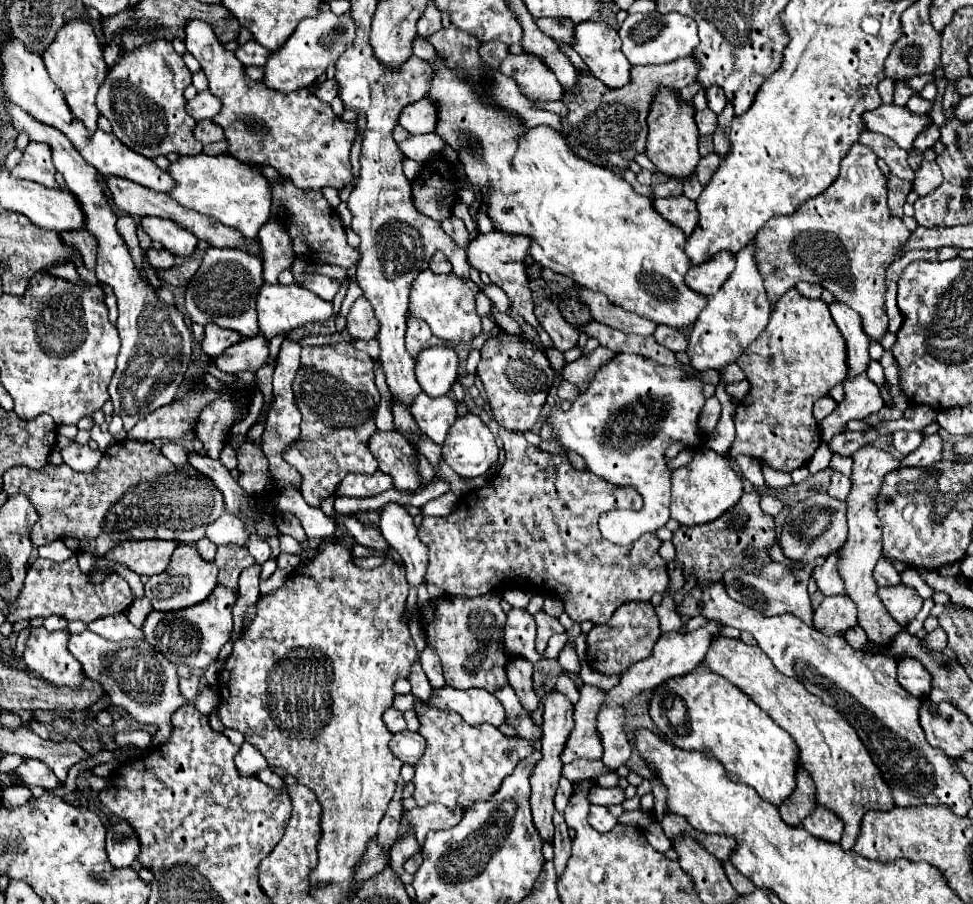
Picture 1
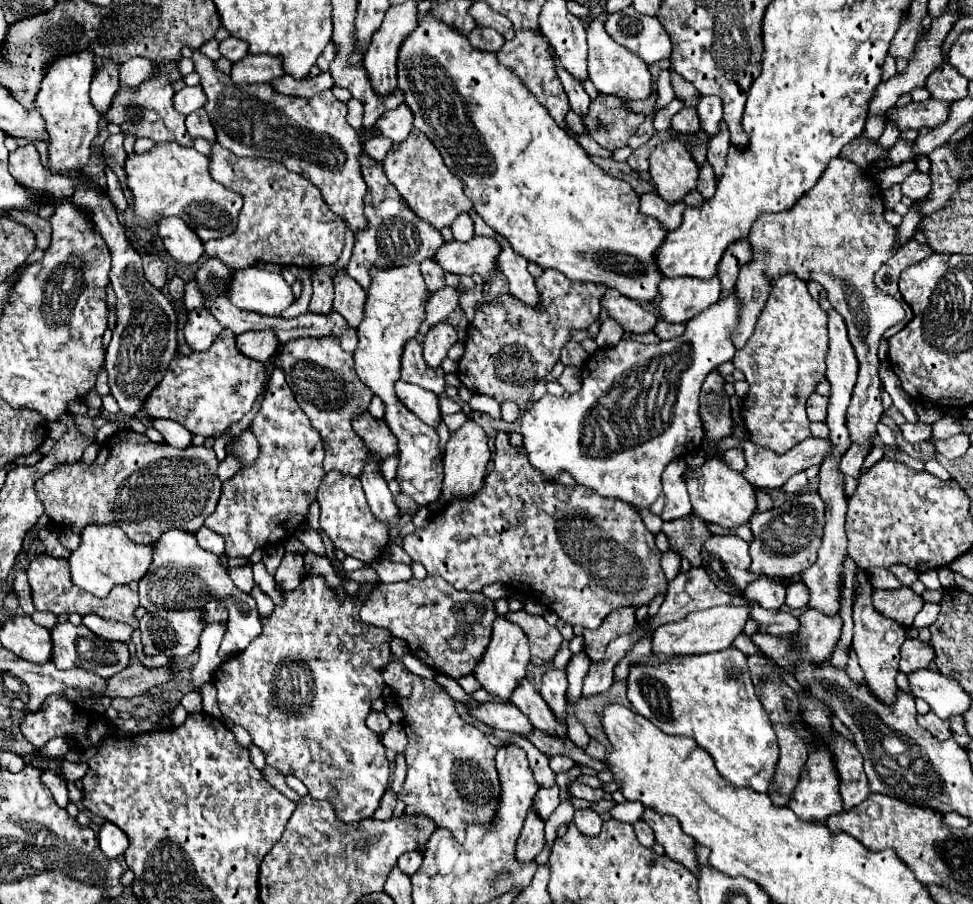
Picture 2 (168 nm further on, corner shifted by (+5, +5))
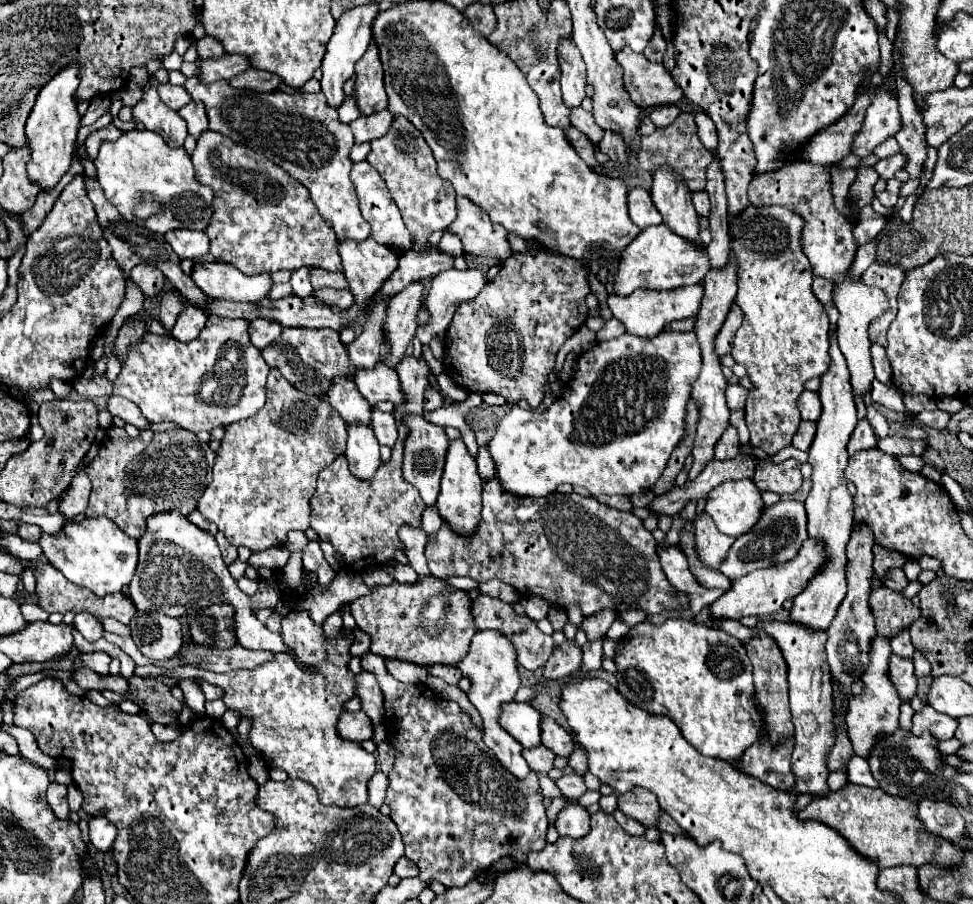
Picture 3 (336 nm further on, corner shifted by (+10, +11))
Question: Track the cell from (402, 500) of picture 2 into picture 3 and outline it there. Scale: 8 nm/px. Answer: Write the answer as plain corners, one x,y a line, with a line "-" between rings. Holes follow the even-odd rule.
404,356
402,362
398,364
396,372
402,382
402,392
406,394
406,406
394,408
400,436
398,436
398,442
392,446
390,460
380,464
374,478
362,482
362,480
354,478
354,474
350,474
346,458
340,456
320,472
318,488
316,488
314,496
310,498
312,500
310,508
312,508
314,532
322,540
328,540
334,546
334,550
342,556
344,564
350,566
350,570
354,570
354,572
364,572
372,566
380,566
380,564
394,560
396,550
400,550
400,548
404,550
404,546
398,538
398,528
402,524
420,528
422,512
426,510
426,504
422,502
418,490
414,490
414,486
410,486
402,478
402,450
404,450
404,440
408,436
408,426
404,426
404,416
424,412
422,398
424,398
424,390
428,386
430,368
422,358
416,360
414,356

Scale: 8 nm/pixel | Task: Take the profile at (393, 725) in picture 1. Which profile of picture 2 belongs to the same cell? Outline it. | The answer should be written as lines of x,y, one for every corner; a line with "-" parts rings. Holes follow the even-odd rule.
371,712
371,714
367,716
367,726
369,726
375,734
381,736
383,732
389,730
391,720
385,716
385,712

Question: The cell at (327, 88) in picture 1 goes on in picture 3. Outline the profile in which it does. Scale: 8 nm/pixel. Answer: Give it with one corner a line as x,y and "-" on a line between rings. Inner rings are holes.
244,70
242,74
238,74
238,78
230,78
228,80
230,86
234,88
248,88
248,90
258,90
258,92
272,92
278,84
282,84
282,80
274,74
262,72
262,70

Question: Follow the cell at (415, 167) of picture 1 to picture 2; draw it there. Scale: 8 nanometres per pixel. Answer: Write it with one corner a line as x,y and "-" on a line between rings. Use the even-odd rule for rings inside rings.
399,104
393,110
387,110
375,124
381,136
391,138
395,144
401,144
407,138
407,132
413,130
413,116
405,104

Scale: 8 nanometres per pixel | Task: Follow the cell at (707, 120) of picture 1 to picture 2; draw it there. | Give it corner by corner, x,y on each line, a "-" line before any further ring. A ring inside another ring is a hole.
683,108
673,116
671,128
675,132
697,132
699,130
699,114
695,112
695,108

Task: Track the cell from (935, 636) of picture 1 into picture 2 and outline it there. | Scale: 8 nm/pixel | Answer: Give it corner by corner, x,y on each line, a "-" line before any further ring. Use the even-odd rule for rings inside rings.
907,638
901,646
901,662
899,662
899,670
909,674
917,668
925,668
931,664
931,660
935,658
935,650
931,646
931,642
923,642
919,638

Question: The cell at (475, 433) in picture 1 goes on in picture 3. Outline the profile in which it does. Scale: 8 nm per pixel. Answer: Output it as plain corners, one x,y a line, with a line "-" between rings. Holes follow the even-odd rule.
452,440
450,442
450,452
446,454
446,466
444,466
444,476
442,476
442,488
440,496
436,502
440,518
452,526
452,530
460,536
468,536
476,532
480,524
480,510
482,510
482,480
478,476
476,460
468,454
466,446
462,440

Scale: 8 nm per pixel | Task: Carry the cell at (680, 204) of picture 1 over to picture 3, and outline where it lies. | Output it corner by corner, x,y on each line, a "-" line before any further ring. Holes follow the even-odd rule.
634,188
628,192
628,216
640,230
662,224
662,216
654,208
650,192
644,188

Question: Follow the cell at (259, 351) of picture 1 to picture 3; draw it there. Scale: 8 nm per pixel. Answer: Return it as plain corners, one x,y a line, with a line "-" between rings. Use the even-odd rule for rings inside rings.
256,318
250,324
250,338
258,350
270,346
280,332
282,332
280,322
274,322
270,318

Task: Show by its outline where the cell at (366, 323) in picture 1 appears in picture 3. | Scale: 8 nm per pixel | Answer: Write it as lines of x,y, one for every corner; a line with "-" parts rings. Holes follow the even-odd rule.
312,268
310,270
310,282
312,288
348,288
348,282
342,272
328,272
322,268

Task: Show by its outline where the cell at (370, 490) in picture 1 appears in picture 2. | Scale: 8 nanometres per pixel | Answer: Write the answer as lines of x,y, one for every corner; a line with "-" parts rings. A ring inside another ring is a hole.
391,456
389,460
383,460
381,464
379,464
379,472
381,472
381,476
383,478
387,478
389,482
395,478
395,472
397,472
397,464
399,464
399,460
397,460
397,456

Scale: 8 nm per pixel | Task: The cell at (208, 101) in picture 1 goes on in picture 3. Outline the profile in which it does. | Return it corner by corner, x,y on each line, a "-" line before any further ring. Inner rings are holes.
158,84
156,86
160,100
172,108
172,110
180,110
182,106
186,106
186,102
190,102
190,94
184,90
184,86
172,86
172,84

